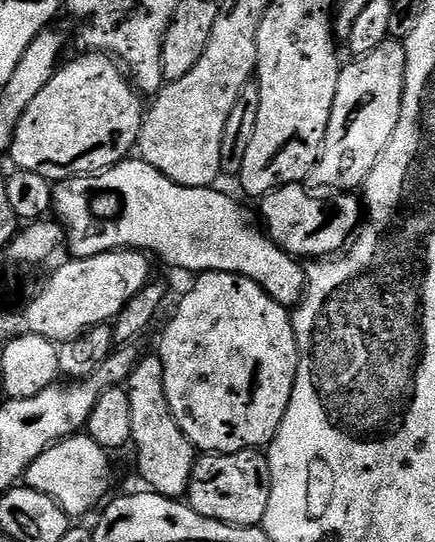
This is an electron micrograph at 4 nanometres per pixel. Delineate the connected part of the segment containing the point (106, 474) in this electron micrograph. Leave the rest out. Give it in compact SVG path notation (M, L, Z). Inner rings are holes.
M78 432L47 447L31 464L31 468L27 468L23 482L35 492L51 496L71 520L81 520L84 514L91 513L93 509L96 511L106 501L105 493L113 482L113 466L109 458L110 451L95 444L88 433Z

